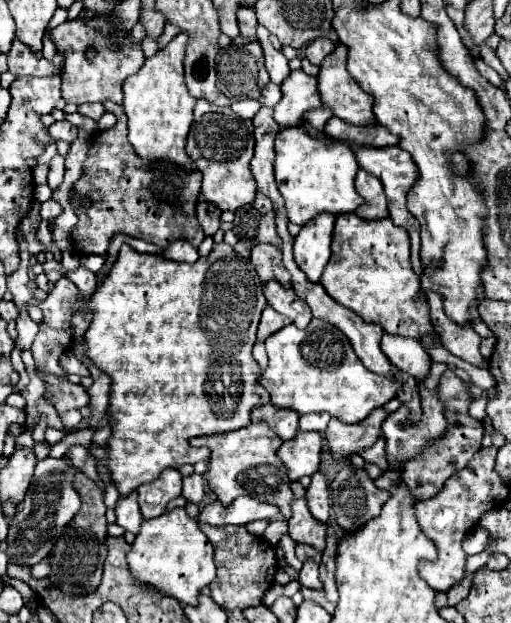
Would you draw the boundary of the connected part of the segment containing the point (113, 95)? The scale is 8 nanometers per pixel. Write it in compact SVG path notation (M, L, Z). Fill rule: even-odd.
M76 18L72 22L64 22L58 28L52 30L52 40L58 46L58 52L66 56L66 64L62 68L62 98L66 102L72 102L76 106L84 102L106 102L112 100L116 104L122 104L122 84L130 74L136 74L142 68L144 54L142 48L132 44L128 38L124 40L120 50L114 50L106 44L104 28L100 28L98 22L82 22L82 18ZM94 50L94 60L86 58L86 52Z

